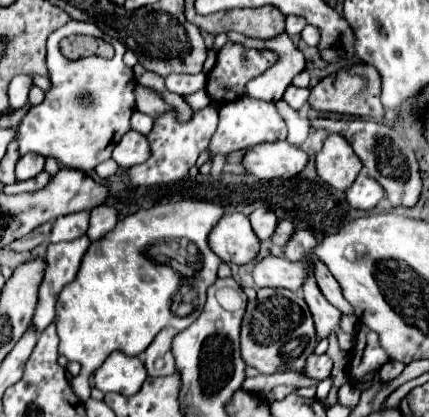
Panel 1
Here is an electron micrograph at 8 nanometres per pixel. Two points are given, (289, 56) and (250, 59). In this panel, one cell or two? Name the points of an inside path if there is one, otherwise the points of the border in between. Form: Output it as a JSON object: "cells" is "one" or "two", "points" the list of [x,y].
{"cells":"two","points":[[240,43],[249,48],[273,50],[279,56],[279,60],[274,66],[266,70],[266,73],[253,79]]}

